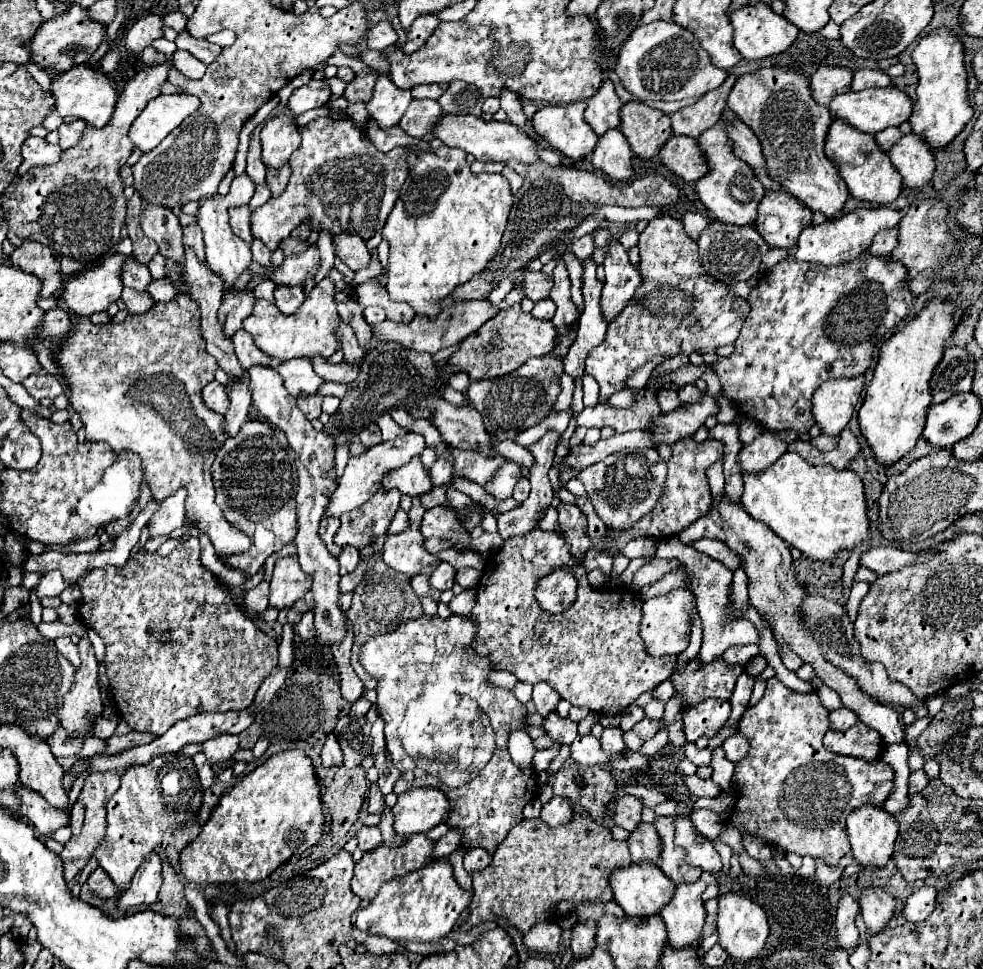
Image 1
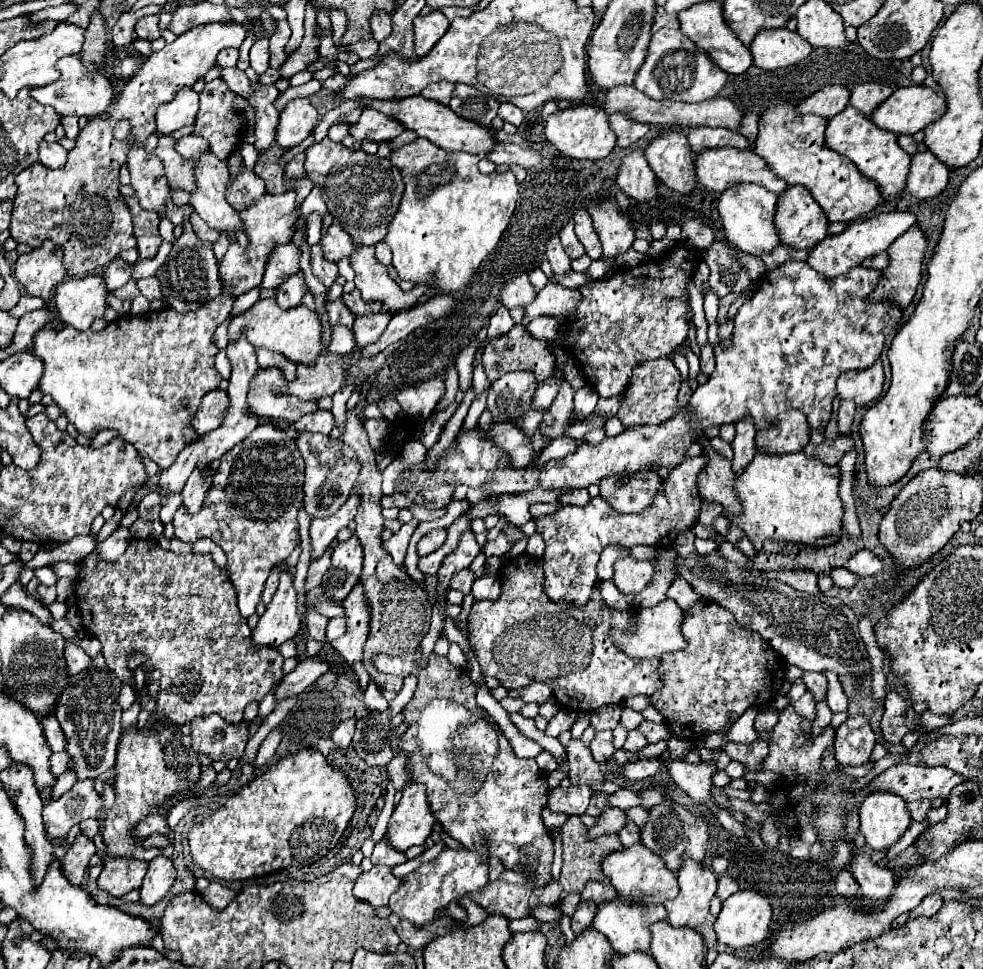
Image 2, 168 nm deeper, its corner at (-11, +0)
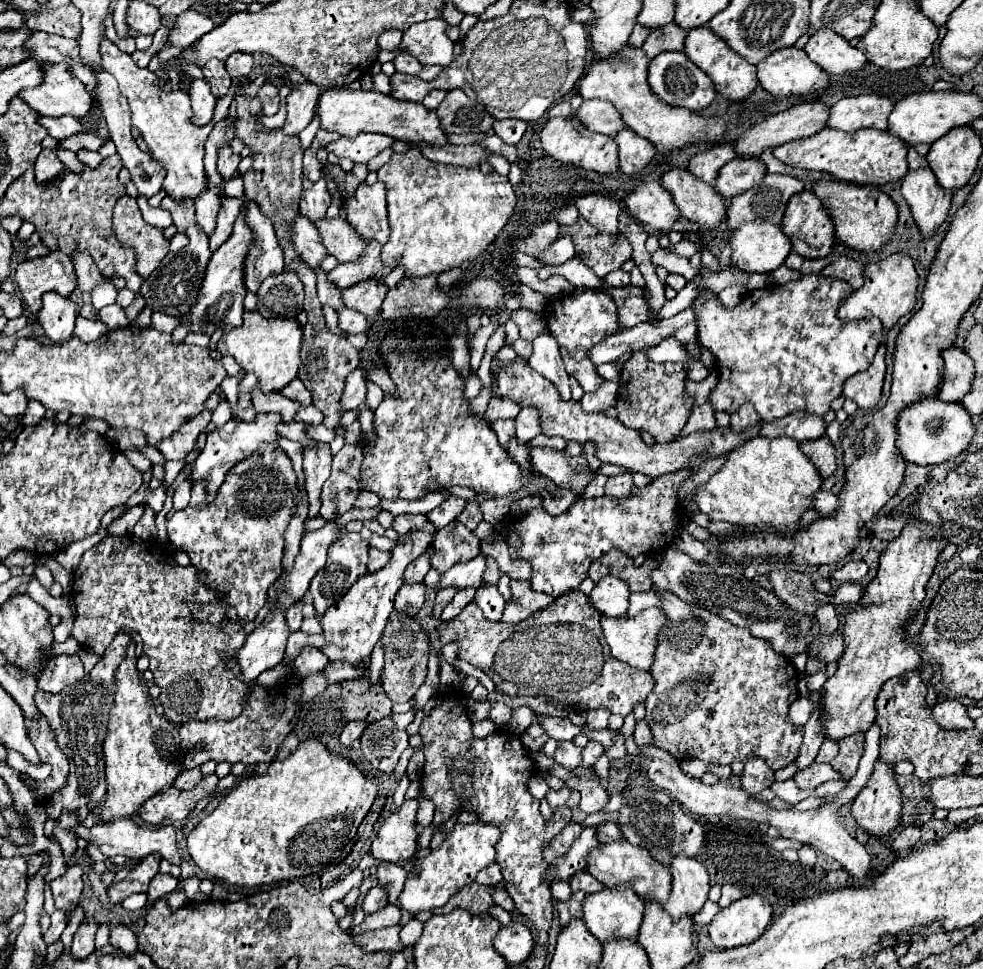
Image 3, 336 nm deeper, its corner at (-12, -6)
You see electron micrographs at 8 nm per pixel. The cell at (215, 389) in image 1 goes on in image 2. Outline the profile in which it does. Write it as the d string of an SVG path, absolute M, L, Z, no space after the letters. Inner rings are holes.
M223 389L209 391L203 397L203 403L199 405L199 411L197 411L195 419L193 419L195 431L199 431L199 435L205 435L205 433L217 429L225 419L227 407L229 407L227 391L223 391Z

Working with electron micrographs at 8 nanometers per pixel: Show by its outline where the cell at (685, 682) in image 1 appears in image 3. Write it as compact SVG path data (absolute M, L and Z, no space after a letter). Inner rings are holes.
M670 591L658 593L666 623L658 633L658 647L650 667L654 689L646 697L646 723L652 731L652 745L668 751L678 761L700 759L704 763L732 763L736 759L748 761L750 757L762 757L772 771L788 767L796 759L804 735L802 727L788 719L788 709L798 699L798 671L792 661L776 653L770 641L754 637L748 629L736 627L718 615L708 615L706 619L696 617L696 613L710 611L696 603L686 603Z

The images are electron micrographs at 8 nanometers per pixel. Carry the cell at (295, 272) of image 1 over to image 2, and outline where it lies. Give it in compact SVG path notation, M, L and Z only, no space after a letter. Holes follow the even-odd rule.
M293 243L275 247L273 255L269 257L267 271L263 275L261 287L265 287L265 289L277 289L285 279L289 279L291 275L299 273L301 271L299 259L301 259L301 251Z

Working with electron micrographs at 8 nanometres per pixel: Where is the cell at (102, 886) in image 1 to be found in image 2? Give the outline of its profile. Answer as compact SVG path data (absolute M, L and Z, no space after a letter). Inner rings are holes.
M107 859L97 879L99 887L109 895L121 897L133 889L139 889L147 873L147 861L135 859Z

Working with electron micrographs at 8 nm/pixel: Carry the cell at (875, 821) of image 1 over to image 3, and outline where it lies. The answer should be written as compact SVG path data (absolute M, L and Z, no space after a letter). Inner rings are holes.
M878 759L874 763L874 771L872 771L868 783L864 785L864 789L856 795L856 799L852 803L852 817L858 821L860 827L864 827L872 835L888 835L900 823L902 791L898 787L894 775L896 775L894 765L884 763L882 759Z

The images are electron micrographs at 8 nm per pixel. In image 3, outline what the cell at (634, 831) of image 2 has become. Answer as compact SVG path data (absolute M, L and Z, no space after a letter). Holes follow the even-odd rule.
M606 821L606 823L600 823L596 825L596 835L598 835L598 841L600 843L612 843L612 841L620 841L620 829L614 821Z

